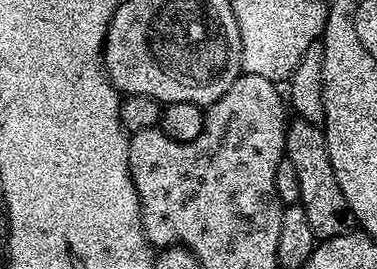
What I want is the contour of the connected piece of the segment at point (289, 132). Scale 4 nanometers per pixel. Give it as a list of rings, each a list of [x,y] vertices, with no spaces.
[[[296,117],[293,120],[293,123],[291,120],[287,124],[284,132],[284,149],[286,157],[294,161],[294,169],[298,173],[299,206],[306,213],[306,221],[310,221],[310,229],[314,229],[314,233],[321,240],[343,235],[350,223],[350,212],[346,197],[334,177],[334,165],[330,165],[328,149],[324,146],[323,130],[304,118]]]

